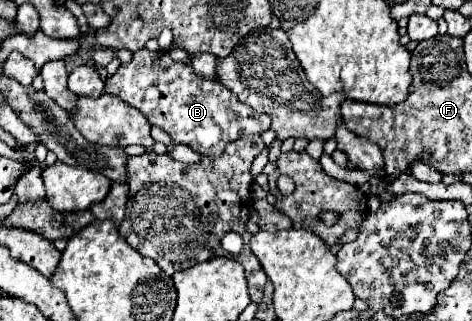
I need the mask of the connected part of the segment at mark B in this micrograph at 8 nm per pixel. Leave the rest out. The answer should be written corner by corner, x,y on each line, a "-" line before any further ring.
147,48
133,54
133,60
109,78
109,94
119,96
129,106
145,114
151,126
165,130
175,144
187,144
201,156
217,156
223,148
247,134
269,130
269,114
257,114
253,108
237,102
237,96
219,82
201,80
183,62
171,60
167,52
149,52

